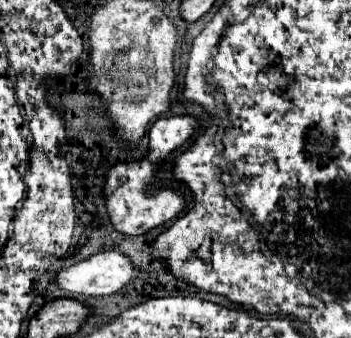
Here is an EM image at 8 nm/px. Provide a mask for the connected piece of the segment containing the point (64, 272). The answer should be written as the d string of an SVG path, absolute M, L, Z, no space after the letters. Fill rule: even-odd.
M100 251L72 267L62 267L56 273L54 283L72 297L104 297L118 293L134 277L134 273L136 269L132 267L132 261L126 255L120 255L116 251Z

